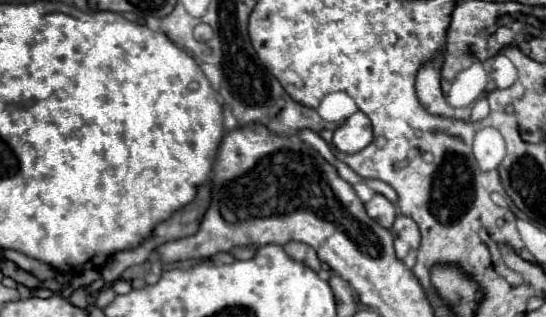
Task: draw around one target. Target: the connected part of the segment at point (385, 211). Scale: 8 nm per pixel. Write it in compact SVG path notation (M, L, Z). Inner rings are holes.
M374 194L374 198L366 202L366 212L384 228L392 228L396 218L396 208L384 194Z

